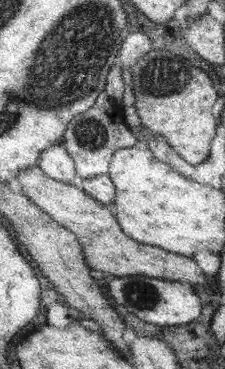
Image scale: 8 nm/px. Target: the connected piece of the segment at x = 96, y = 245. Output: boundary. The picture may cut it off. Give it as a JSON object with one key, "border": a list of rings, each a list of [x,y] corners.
{"border":[[[39,165],[24,170],[17,175],[21,190],[34,203],[38,204],[54,220],[69,228],[81,241],[86,252],[88,265],[105,275],[126,277],[129,275],[147,275],[155,278],[178,281],[190,285],[208,286],[208,276],[192,261],[192,257],[164,251],[160,247],[145,245],[131,239],[122,231],[121,223],[112,210],[112,206],[100,203],[88,195],[79,185],[70,185],[46,175]]]}

